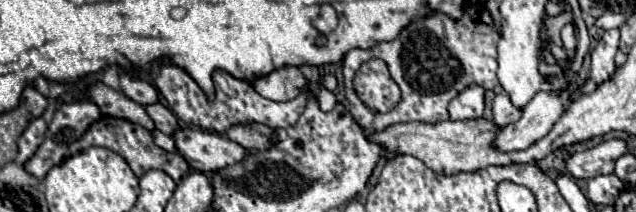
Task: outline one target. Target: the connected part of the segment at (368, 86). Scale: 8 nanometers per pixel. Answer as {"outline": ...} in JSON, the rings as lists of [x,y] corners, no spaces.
{"outline":[[[379,58],[361,64],[353,78],[353,86],[363,104],[373,112],[391,112],[401,102],[401,90],[391,78],[387,64]]]}

